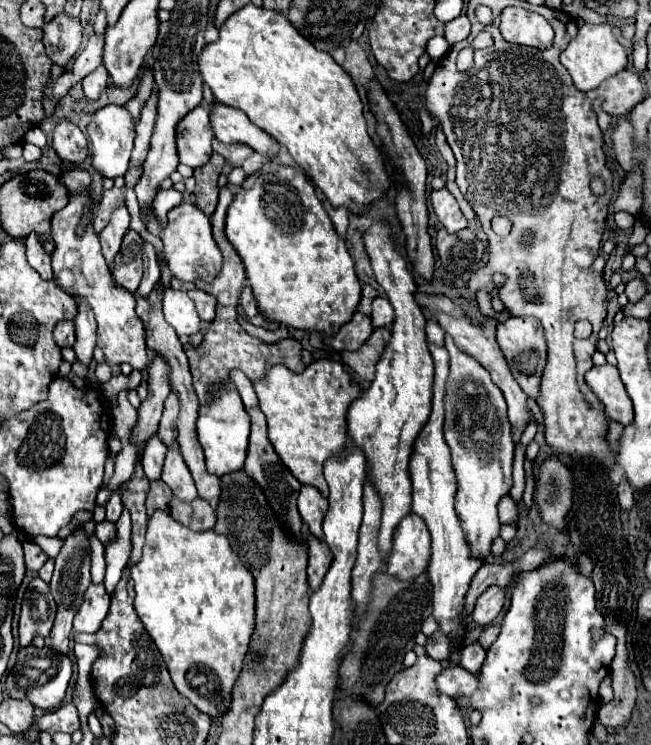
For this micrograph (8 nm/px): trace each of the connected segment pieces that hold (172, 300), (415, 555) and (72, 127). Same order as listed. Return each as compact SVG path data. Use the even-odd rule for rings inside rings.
M167 287L163 293L163 315L167 323L177 331L177 335L195 335L201 329L201 319L185 291L175 291Z
M409 513L393 533L393 549L387 557L387 573L399 579L413 579L431 559L431 537L421 517Z
M59 119L53 133L53 149L63 161L81 163L87 157L89 141L73 121Z

